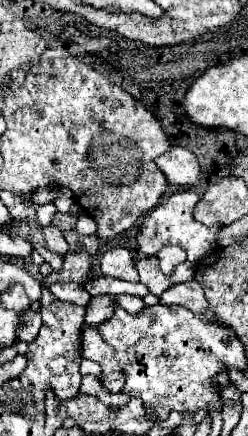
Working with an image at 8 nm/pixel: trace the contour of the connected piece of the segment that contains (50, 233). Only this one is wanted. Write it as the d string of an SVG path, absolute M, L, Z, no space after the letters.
M56 226L44 228L44 244L48 246L50 252L56 252L56 254L62 254L62 256L68 252L68 244L64 240L64 234Z

